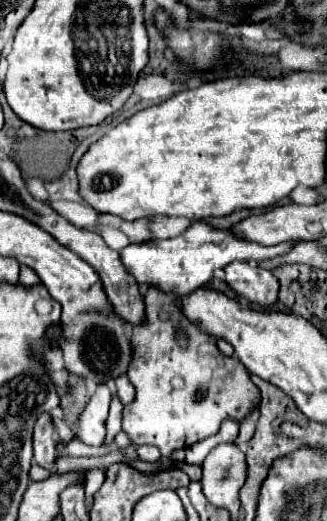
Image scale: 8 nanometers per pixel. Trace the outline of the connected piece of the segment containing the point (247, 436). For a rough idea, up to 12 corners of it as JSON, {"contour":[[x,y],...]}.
{"contour":[[259,410],[247,418],[247,424],[239,428],[235,446],[243,446],[255,434],[255,420]]}

